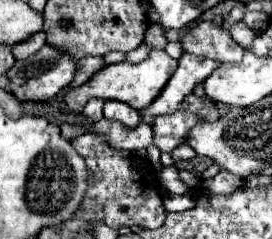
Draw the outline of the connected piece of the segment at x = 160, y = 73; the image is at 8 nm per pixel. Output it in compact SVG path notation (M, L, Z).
M150 50L150 54L138 62L138 64L128 64L128 62L118 62L118 64L110 64L104 66L102 70L98 70L86 84L82 84L80 88L70 90L64 96L64 104L68 106L70 112L82 112L86 102L90 98L100 98L104 102L108 100L118 100L124 102L128 106L132 106L134 110L142 110L148 104L152 104L152 100L156 100L158 92L166 86L166 82L170 80L170 76L174 74L178 62L174 58L170 58L164 50Z

